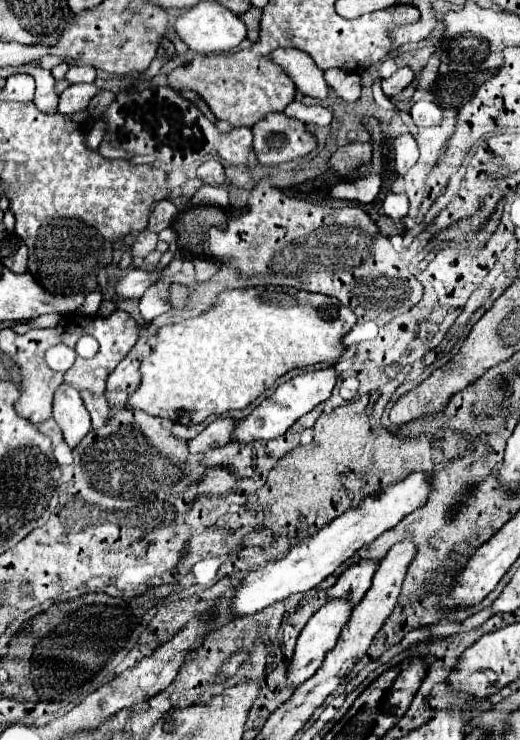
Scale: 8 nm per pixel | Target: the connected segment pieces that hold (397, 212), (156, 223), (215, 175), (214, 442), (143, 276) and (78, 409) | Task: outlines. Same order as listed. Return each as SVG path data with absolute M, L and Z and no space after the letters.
M386 194L386 200L382 204L384 214L390 218L404 218L408 214L408 198L404 194Z
M162 200L162 202L158 202L154 214L150 214L148 230L152 230L152 232L158 234L164 228L168 228L174 222L176 216L178 216L178 208L170 200Z
M208 160L204 162L200 168L198 168L198 178L204 182L204 184L222 184L224 182L224 166L218 162L218 160Z
M214 420L208 424L196 438L188 440L188 452L208 452L218 446L224 446L230 442L230 432L234 430L236 420Z
M136 268L136 270L128 270L122 278L118 278L118 282L114 286L114 292L122 300L138 300L150 284L154 284L150 274Z
M62 384L58 386L54 394L54 416L58 426L64 432L64 440L70 448L78 446L80 440L90 432L90 414L82 404L80 392L70 386Z

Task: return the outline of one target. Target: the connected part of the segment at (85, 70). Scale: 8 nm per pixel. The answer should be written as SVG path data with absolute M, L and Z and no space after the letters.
M70 66L66 80L72 84L82 84L82 82L94 82L96 80L96 70L92 66Z

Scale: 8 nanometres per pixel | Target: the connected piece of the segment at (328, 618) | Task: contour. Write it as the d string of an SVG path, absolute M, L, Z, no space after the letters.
M332 598L308 620L308 624L302 630L302 634L298 636L298 644L296 644L292 662L288 666L288 682L290 684L300 686L302 682L306 682L320 668L322 660L336 646L342 630L346 628L346 624L348 624L348 620L352 616L352 610L354 610L354 604L352 604L350 598Z

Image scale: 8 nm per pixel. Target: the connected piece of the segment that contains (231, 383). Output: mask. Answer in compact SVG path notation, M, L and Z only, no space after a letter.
M288 286L224 290L200 316L158 328L156 348L140 364L142 380L138 390L128 396L126 410L144 410L146 414L168 418L184 426L200 424L212 414L242 410L288 370L318 362L334 362L344 350L340 342L342 336L348 334L354 324L356 314L332 296L312 294Z

